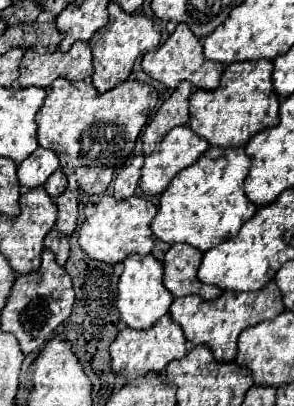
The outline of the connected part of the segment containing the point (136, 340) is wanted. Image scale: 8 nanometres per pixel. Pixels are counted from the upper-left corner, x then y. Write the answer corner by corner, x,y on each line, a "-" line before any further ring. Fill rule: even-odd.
164,315
156,325
144,333
136,333
134,329
122,329
114,343
110,345
110,369
116,375
124,375
126,381
140,381
148,373
162,373
166,365
174,359
182,359
188,353
188,341
184,341
184,335
180,333
180,327

